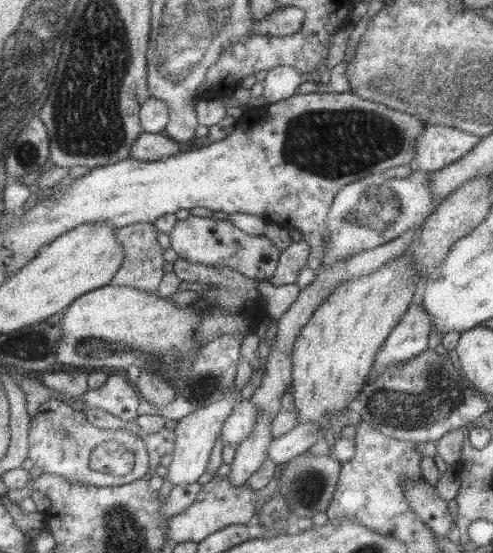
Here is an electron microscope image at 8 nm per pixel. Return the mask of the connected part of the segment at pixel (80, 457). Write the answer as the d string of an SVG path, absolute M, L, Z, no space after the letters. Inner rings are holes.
M50 399L39 406L36 418L31 420L28 442L28 459L43 473L57 475L67 483L87 483L99 488L121 486L144 477L150 467L147 447L139 433L127 429L99 429L87 421L86 414L80 408L59 399ZM109 440L121 443L135 455L135 467L131 473L117 477L89 468L89 459L95 447Z

